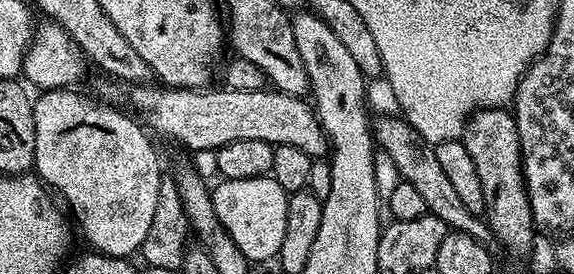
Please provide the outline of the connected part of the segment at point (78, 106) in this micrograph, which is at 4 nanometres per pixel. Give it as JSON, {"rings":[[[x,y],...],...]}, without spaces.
{"rings":[[[66,88],[46,90],[36,95],[33,115],[37,139],[33,170],[36,177],[50,191],[55,192],[67,210],[69,205],[68,213],[76,229],[77,226],[81,229],[82,236],[93,245],[90,247],[96,253],[112,258],[129,258],[140,251],[147,232],[151,229],[155,206],[159,201],[163,167],[157,159],[157,150],[153,147],[154,139],[146,133],[140,121],[134,120],[124,109],[121,111],[113,106],[100,106],[95,99],[88,98],[85,94],[76,94],[77,92],[76,89]]]}

